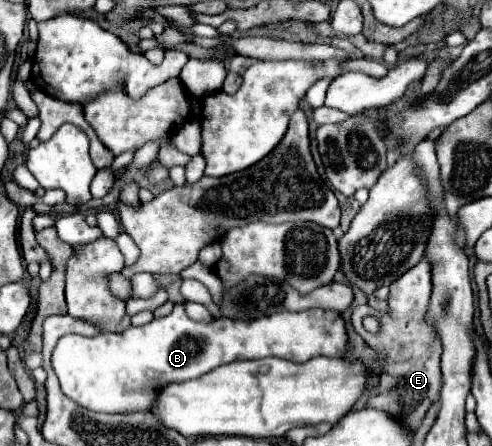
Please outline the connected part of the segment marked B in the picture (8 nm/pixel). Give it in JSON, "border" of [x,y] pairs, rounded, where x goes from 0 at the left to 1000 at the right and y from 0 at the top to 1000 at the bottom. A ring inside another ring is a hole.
{"border":[[[356,682],[343,709],[283,735],[266,731],[250,744],[197,749],[189,758],[161,749],[128,753],[104,807],[128,883],[161,910],[193,924],[274,924],[303,919],[315,892],[311,879],[335,857],[388,852],[474,807],[526,807],[543,798],[596,812],[624,812],[640,798],[701,803],[705,767],[701,717],[693,704],[677,704],[677,695],[571,700],[514,722],[445,713],[417,726],[380,713],[372,686]]]}

